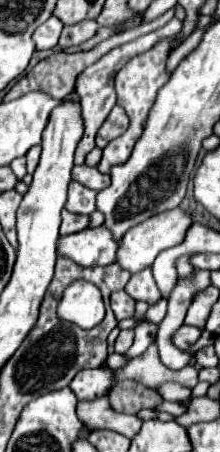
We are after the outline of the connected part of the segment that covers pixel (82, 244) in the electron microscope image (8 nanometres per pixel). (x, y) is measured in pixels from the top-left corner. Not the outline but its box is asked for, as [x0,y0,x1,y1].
[58,227,118,267]

